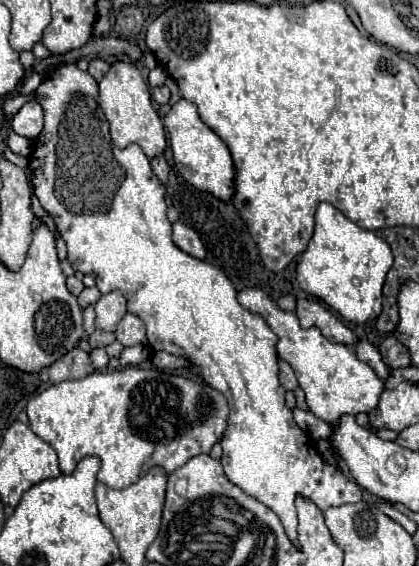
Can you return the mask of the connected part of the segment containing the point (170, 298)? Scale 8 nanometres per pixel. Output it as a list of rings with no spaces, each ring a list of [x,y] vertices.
[[[65,64],[65,66],[59,66],[55,68],[41,84],[39,88],[35,90],[35,96],[37,96],[37,102],[43,106],[43,112],[45,112],[45,126],[43,126],[43,132],[35,138],[35,150],[31,152],[29,156],[29,180],[31,180],[31,188],[33,188],[33,194],[37,196],[37,200],[41,202],[41,206],[51,214],[51,218],[55,220],[57,224],[57,230],[61,232],[61,238],[67,242],[67,260],[71,262],[73,270],[79,270],[83,274],[91,274],[95,276],[95,282],[97,282],[97,288],[101,290],[101,294],[107,294],[107,292],[113,292],[113,290],[121,290],[125,300],[127,300],[127,312],[139,316],[145,326],[147,326],[147,342],[151,344],[151,348],[155,350],[165,350],[169,354],[177,354],[177,356],[185,356],[193,362],[193,370],[213,388],[217,388],[219,392],[223,392],[227,396],[227,402],[229,402],[229,426],[225,430],[225,436],[221,440],[221,446],[223,446],[223,458],[221,458],[221,464],[223,464],[223,470],[225,470],[225,476],[237,484],[241,490],[245,490],[249,496],[261,500],[265,506],[269,506],[277,516],[279,520],[283,522],[283,528],[287,532],[287,536],[295,542],[297,540],[297,510],[295,510],[295,496],[301,494],[309,500],[313,500],[323,512],[331,506],[341,506],[341,504],[347,504],[347,502],[361,502],[361,488],[351,482],[343,472],[339,472],[335,466],[329,466],[325,464],[325,460],[319,456],[317,448],[315,448],[315,442],[309,438],[307,432],[303,432],[295,422],[293,422],[293,414],[291,410],[285,406],[285,388],[279,384],[279,368],[277,368],[277,352],[275,352],[275,344],[277,344],[277,336],[271,332],[271,328],[267,326],[267,322],[263,320],[261,314],[253,314],[249,310],[245,310],[239,302],[237,302],[237,290],[233,288],[231,280],[215,266],[207,264],[205,260],[199,260],[195,256],[189,256],[185,254],[183,250],[179,250],[173,240],[171,240],[171,222],[167,220],[167,206],[165,206],[165,186],[157,180],[157,176],[153,176],[153,170],[149,166],[149,158],[143,154],[143,150],[137,146],[137,144],[129,144],[125,150],[119,150],[117,146],[113,146],[111,142],[111,136],[109,136],[109,130],[107,130],[107,122],[105,122],[105,116],[97,104],[97,96],[99,96],[99,88],[97,88],[97,82],[93,80],[93,76],[89,72],[83,72],[79,70],[75,64]]]

